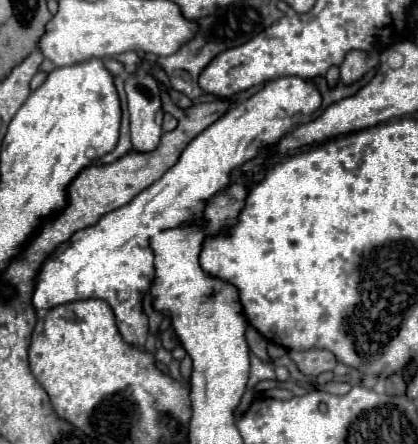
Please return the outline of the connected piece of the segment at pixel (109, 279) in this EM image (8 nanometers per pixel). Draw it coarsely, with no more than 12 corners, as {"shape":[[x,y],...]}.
{"shape":[[269,81],[131,203],[61,243],[33,307],[105,299],[143,347],[153,229],[199,225],[233,169],[321,107]]}

